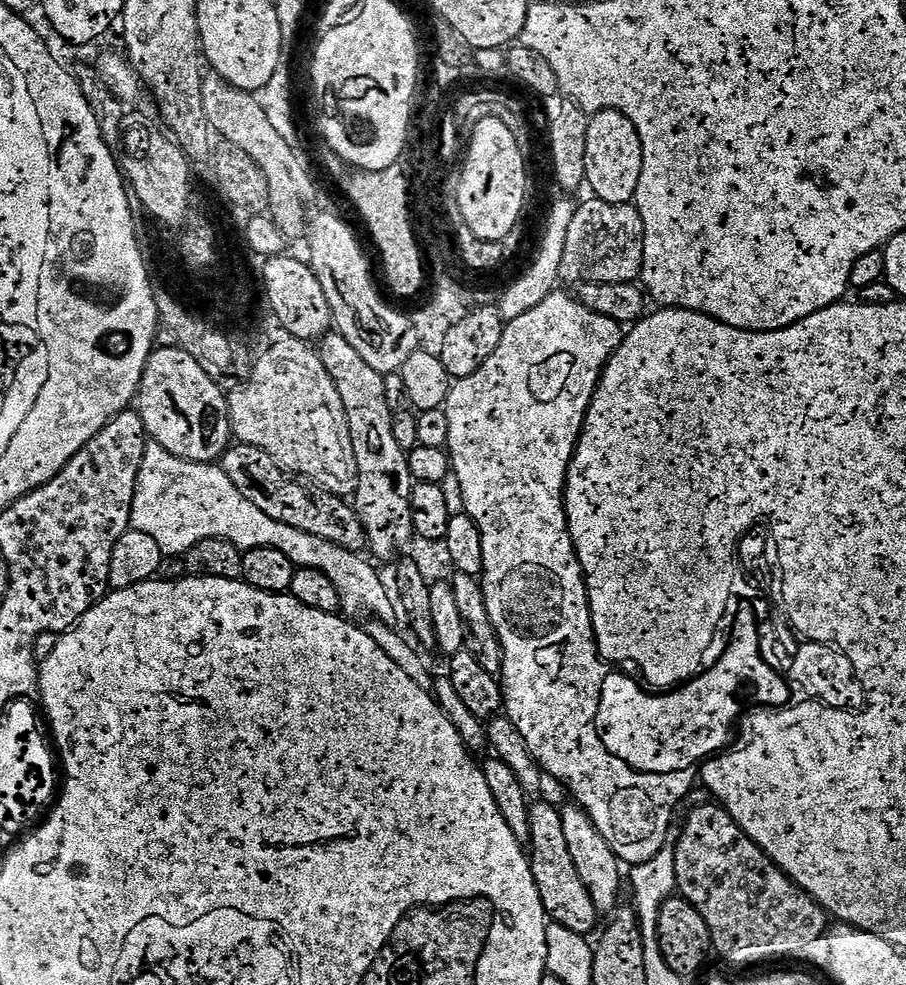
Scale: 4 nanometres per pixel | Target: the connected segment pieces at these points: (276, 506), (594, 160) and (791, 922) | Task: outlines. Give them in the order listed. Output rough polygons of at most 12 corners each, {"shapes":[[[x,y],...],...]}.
{"shapes":[[[233,443],[230,482],[274,522],[369,551],[345,497],[285,472],[266,450]],[[591,113],[587,187],[631,204],[642,142],[626,114]],[[715,802],[676,887],[732,964],[800,956],[830,917]]]}

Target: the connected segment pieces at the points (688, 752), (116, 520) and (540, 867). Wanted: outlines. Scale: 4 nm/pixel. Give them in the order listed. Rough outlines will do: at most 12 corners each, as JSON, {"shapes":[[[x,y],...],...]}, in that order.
{"shapes":[[[720,666],[657,694],[605,675],[600,732],[638,768],[683,768],[726,746]],[[139,411],[109,420],[54,478],[60,516],[84,520],[84,472],[112,480],[112,540],[129,531],[146,433]],[[560,808],[529,810],[544,913],[588,936],[598,913],[566,846]]]}

